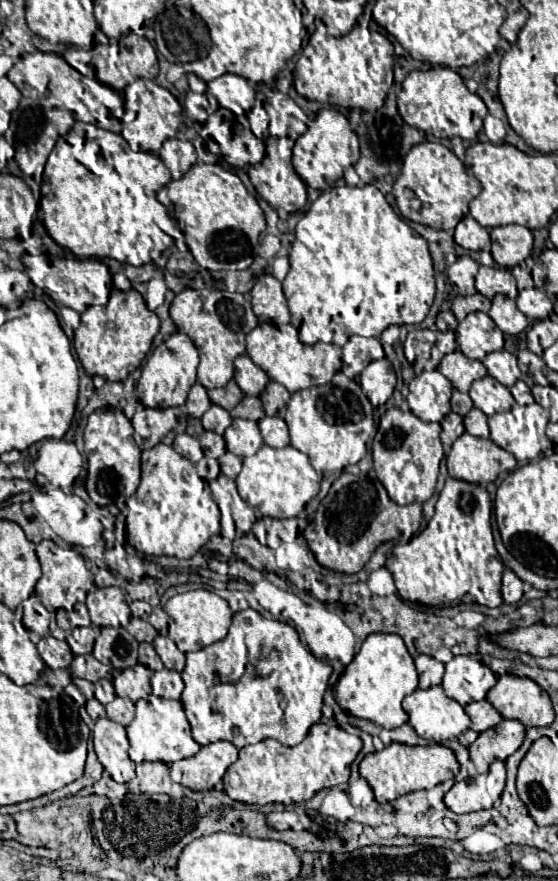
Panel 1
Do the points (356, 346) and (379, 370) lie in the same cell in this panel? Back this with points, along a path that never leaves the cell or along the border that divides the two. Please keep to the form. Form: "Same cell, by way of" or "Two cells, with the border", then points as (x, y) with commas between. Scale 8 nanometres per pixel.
Two cells, with the border (357, 380), (358, 376), (363, 372), (363, 369), (365, 369), (365, 367), (371, 361), (376, 361), (385, 358)

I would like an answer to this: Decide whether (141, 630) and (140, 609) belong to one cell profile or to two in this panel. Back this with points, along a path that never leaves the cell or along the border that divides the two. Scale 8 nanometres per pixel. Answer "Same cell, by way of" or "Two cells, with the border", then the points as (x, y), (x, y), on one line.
Two cells, with the border (132, 617), (147, 620)

